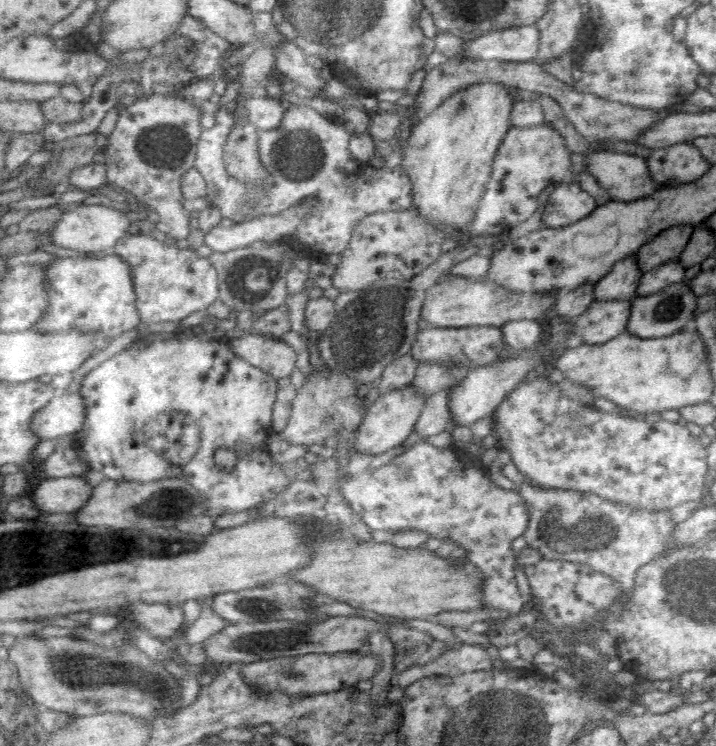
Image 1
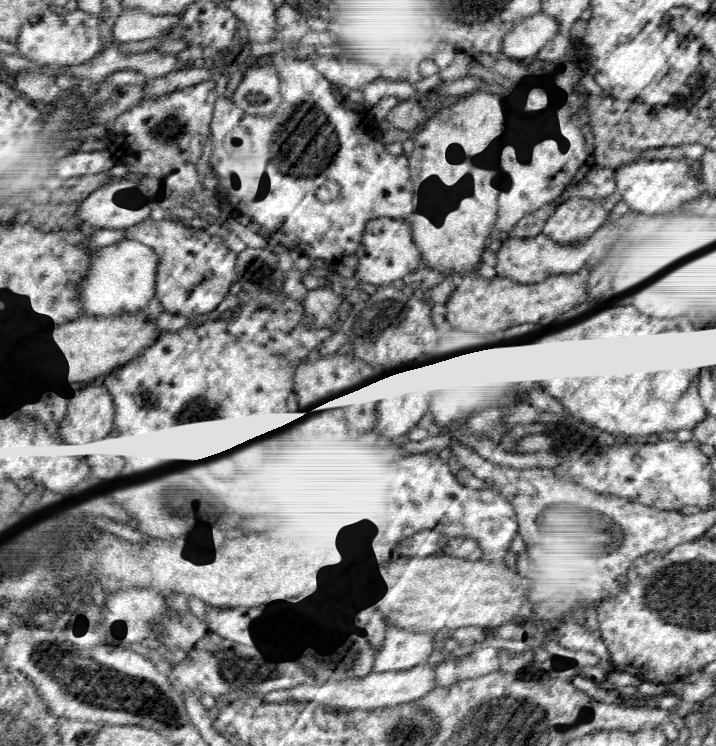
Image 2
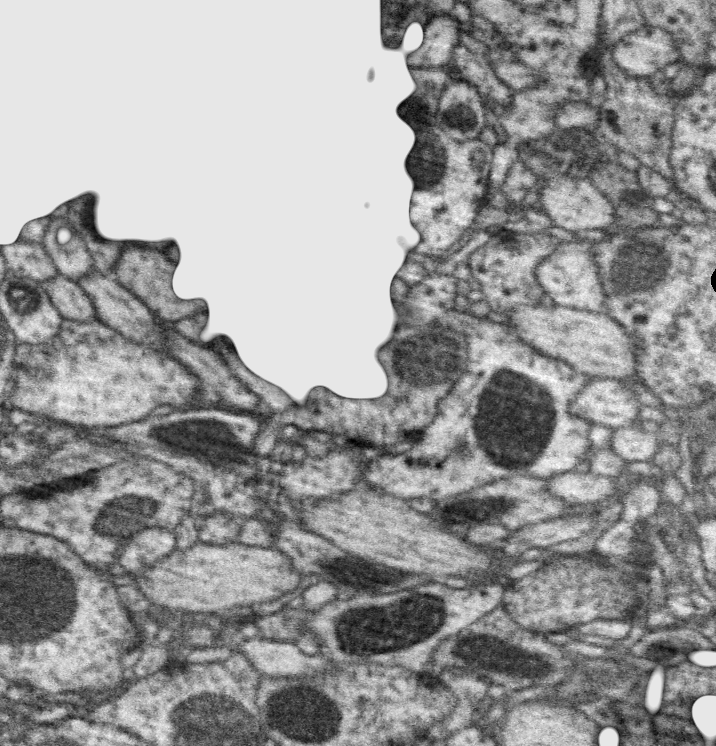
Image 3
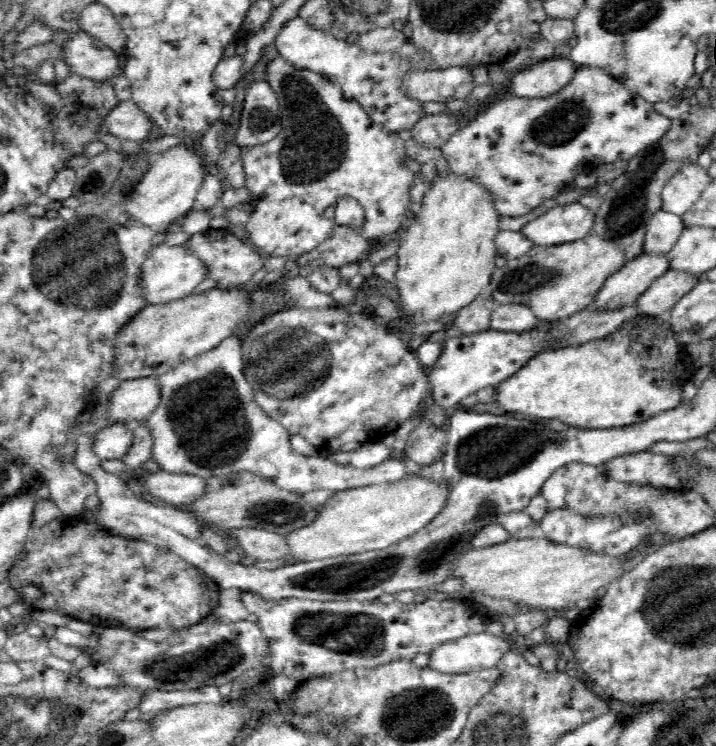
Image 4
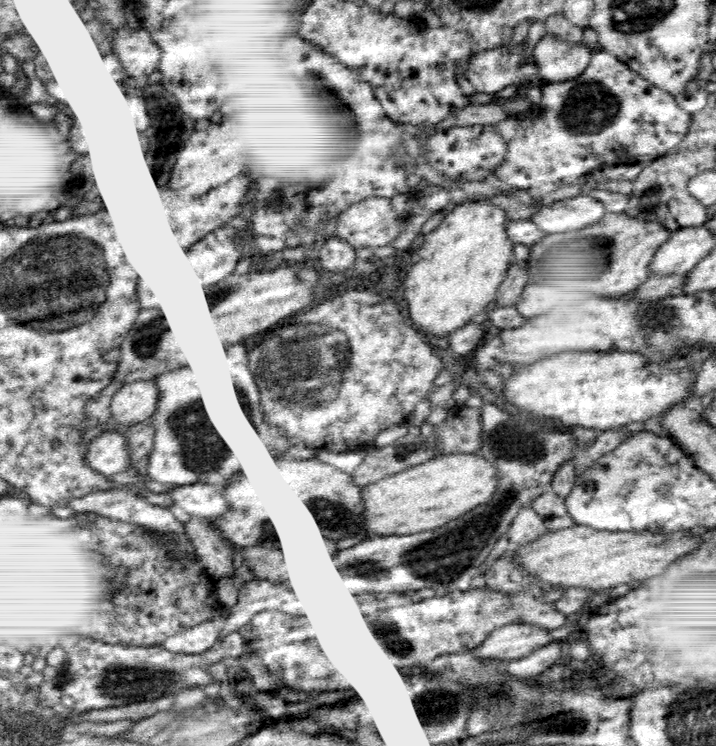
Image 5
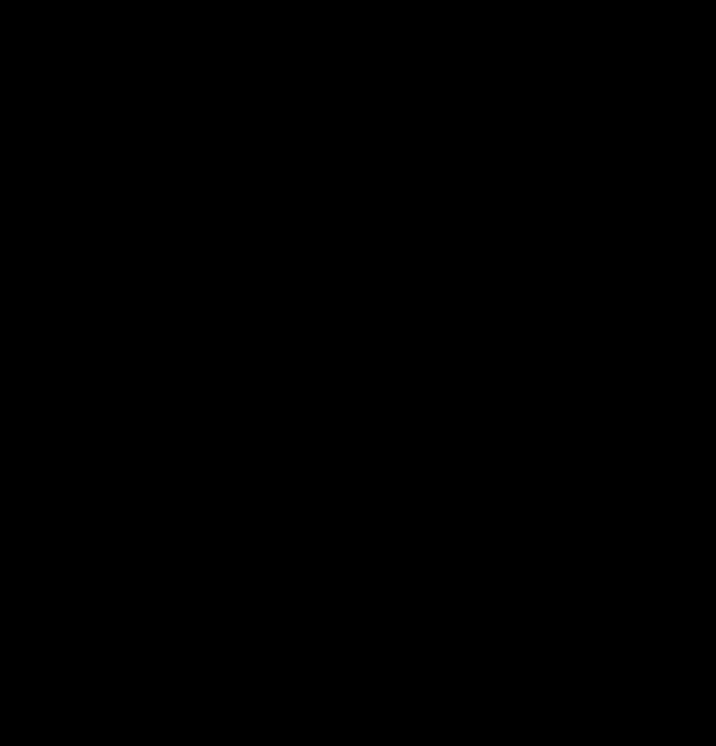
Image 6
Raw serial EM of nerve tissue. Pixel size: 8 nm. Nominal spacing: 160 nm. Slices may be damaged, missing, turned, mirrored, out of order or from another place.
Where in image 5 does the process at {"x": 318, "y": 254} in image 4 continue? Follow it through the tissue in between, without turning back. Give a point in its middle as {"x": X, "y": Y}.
{"x": 370, "y": 223}

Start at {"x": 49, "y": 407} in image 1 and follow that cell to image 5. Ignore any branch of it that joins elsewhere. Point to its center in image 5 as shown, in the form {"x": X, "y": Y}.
{"x": 134, "y": 403}

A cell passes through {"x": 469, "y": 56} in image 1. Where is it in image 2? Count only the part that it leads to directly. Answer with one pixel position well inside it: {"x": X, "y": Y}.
{"x": 528, "y": 36}

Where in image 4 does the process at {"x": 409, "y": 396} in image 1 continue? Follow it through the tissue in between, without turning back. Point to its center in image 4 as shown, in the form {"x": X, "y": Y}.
{"x": 469, "y": 362}

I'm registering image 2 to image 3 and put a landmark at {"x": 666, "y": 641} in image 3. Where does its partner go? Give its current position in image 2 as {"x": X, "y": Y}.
{"x": 45, "y": 646}

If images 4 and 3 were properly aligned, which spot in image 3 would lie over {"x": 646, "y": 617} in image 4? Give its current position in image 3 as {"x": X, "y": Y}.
{"x": 69, "y": 617}

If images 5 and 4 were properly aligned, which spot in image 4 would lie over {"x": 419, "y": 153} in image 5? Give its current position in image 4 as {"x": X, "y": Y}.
{"x": 398, "y": 163}

